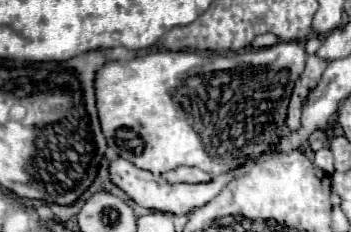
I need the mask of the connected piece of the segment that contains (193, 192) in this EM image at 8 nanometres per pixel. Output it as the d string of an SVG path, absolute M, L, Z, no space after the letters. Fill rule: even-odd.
M117 156L117 158L109 160L109 178L117 188L121 188L139 206L181 216L181 214L189 214L189 212L205 206L209 200L213 200L221 192L221 188L233 178L233 174L221 174L219 178L213 178L207 184L169 184L167 180L151 174L149 170L141 170L135 164Z

